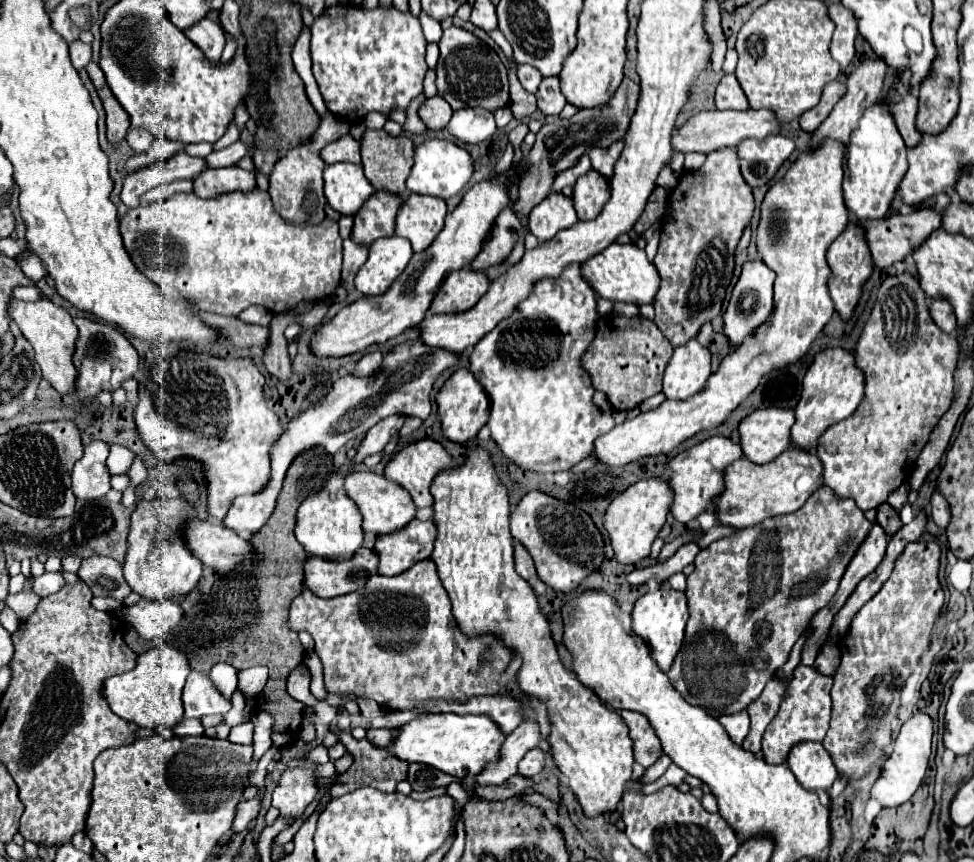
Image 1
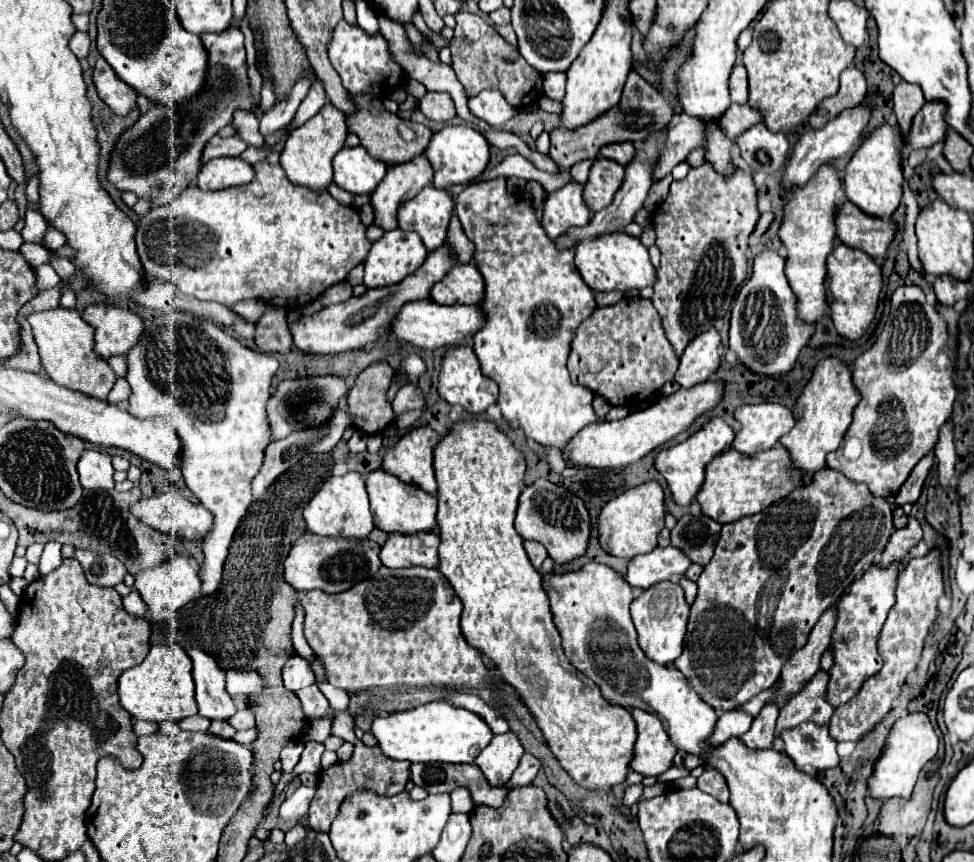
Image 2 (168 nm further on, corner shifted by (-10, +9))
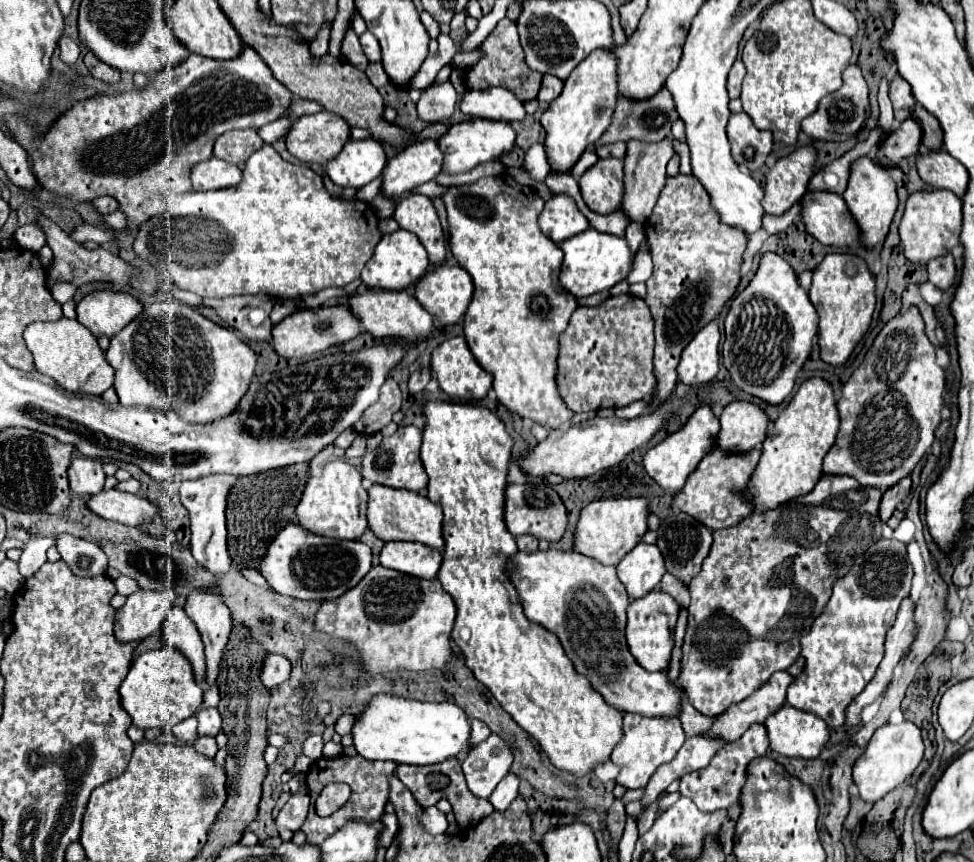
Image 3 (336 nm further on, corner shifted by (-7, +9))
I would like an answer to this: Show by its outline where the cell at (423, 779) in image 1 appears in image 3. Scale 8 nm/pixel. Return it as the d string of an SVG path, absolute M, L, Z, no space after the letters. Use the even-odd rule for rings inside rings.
M449 759L449 761L443 761L443 763L437 763L437 765L425 765L425 767L419 767L419 765L397 765L397 771L395 775L401 779L401 783L413 793L415 801L421 805L421 807L431 807L435 805L439 799L447 799L453 807L453 815L455 815L455 821L459 825L459 829L469 829L469 825L477 825L477 821L481 821L481 817L487 817L489 813L493 813L493 805L485 799L477 799L469 789L467 789L467 783L465 783L465 777L463 777L463 771L461 771L461 765L459 765L459 759Z

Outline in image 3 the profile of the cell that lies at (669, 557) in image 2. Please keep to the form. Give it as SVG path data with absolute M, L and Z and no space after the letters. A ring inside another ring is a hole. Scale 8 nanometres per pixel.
M639 543L617 565L617 577L625 585L631 601L653 591L663 575L665 563L657 545Z

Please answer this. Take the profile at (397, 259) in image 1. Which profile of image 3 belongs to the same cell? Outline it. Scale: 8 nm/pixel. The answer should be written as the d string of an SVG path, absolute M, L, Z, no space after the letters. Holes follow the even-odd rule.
M395 231L389 235L383 235L383 239L379 241L379 245L375 247L373 257L367 261L367 265L363 267L361 279L367 287L371 289L391 289L391 291L405 291L411 285L415 285L423 275L425 269L429 265L427 259L427 251L425 247L419 243L417 235L413 235L411 231Z

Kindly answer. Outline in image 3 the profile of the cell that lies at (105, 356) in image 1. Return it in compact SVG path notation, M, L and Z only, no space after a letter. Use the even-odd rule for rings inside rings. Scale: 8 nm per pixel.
M93 291L77 303L77 321L93 335L113 337L143 311L137 297L117 291Z

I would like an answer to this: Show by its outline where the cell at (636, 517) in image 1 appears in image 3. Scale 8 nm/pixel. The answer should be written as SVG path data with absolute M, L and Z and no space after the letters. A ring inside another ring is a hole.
M643 497L633 499L601 499L585 505L575 525L575 549L603 565L617 565L645 535L647 531L647 501Z

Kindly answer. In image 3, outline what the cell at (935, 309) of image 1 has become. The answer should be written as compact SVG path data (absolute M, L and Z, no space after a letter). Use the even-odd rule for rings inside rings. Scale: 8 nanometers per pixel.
M947 253L945 257L937 257L937 259L929 261L929 263L927 263L927 273L929 273L929 281L931 281L937 289L941 289L941 291L949 289L949 287L953 285L953 281L955 281L953 255Z

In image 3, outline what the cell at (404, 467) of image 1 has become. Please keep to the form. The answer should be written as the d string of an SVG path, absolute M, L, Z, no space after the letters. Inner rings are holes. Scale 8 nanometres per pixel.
M401 425L393 435L383 437L377 449L369 451L361 459L361 473L363 479L375 485L387 485L393 489L409 489L417 493L425 493L427 489L427 473L419 457L419 447L421 447L421 429L415 425Z

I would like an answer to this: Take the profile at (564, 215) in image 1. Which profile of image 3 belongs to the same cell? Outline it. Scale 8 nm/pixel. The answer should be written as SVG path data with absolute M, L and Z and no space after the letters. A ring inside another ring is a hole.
M553 195L549 201L545 201L545 207L539 215L539 227L543 235L559 245L561 241L589 229L589 221L577 209L571 197Z

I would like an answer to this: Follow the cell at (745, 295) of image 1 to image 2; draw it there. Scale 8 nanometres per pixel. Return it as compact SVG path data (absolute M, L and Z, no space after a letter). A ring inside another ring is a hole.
M762 251L756 255L752 265L752 277L742 285L742 289L736 295L734 307L732 307L732 319L730 319L730 349L736 351L738 359L752 369L754 373L762 375L782 375L790 371L798 359L798 353L808 343L814 327L806 325L796 315L796 297L788 285L788 279L784 275L784 259L776 251Z

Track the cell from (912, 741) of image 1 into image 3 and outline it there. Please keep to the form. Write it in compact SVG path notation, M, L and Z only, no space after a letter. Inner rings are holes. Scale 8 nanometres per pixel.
M911 721L903 723L887 723L875 731L871 741L865 747L865 753L855 761L853 767L853 781L859 789L859 795L863 801L875 803L891 789L899 787L911 773L917 769L923 757L923 741L921 741L921 729L913 725Z

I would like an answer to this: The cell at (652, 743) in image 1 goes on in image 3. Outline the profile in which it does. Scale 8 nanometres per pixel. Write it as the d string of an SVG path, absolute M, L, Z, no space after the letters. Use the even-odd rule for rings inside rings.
M625 713L623 719L623 737L611 753L615 765L621 765L621 773L617 775L617 783L625 789L643 789L649 783L649 777L655 769L667 761L671 761L681 745L685 743L685 731L679 719L673 717L645 717L637 713Z

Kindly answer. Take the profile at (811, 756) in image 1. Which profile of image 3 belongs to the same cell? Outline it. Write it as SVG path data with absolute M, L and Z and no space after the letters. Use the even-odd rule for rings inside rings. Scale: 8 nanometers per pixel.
M789 705L771 713L763 725L769 735L771 751L785 757L815 759L829 739L825 721Z

